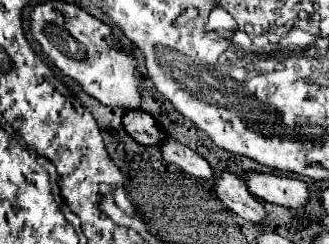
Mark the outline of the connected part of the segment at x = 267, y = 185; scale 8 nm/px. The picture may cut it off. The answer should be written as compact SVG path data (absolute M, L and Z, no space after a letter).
M249 172L245 178L249 192L265 202L285 206L285 208L303 208L309 202L309 188L303 180L275 174L257 174Z

